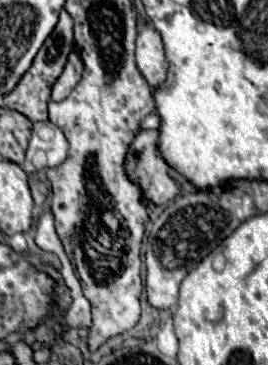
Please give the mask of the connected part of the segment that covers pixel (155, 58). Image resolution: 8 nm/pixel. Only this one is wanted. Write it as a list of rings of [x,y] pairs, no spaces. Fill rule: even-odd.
[[[147,22],[137,36],[135,56],[137,56],[137,66],[147,78],[149,86],[159,86],[167,74],[167,60],[165,60],[161,36],[151,22]]]

